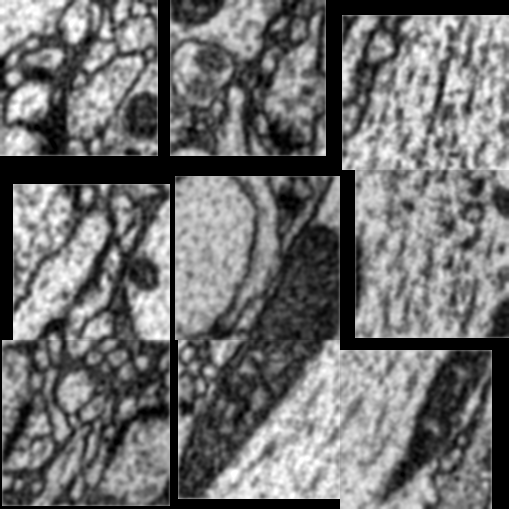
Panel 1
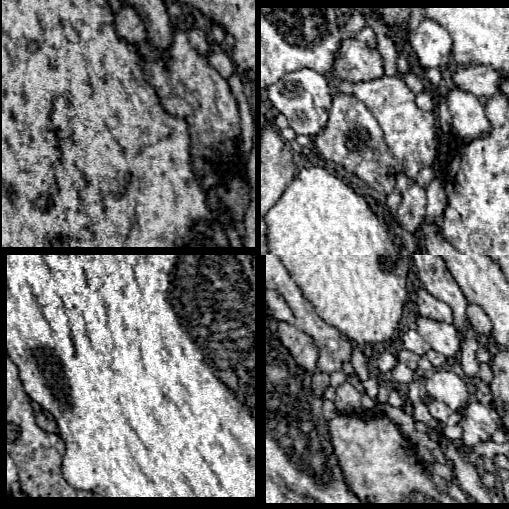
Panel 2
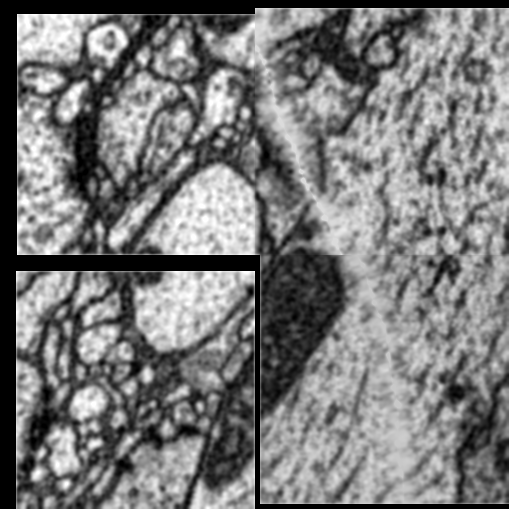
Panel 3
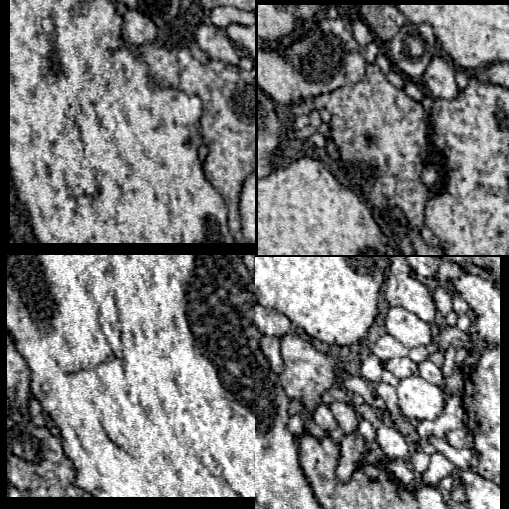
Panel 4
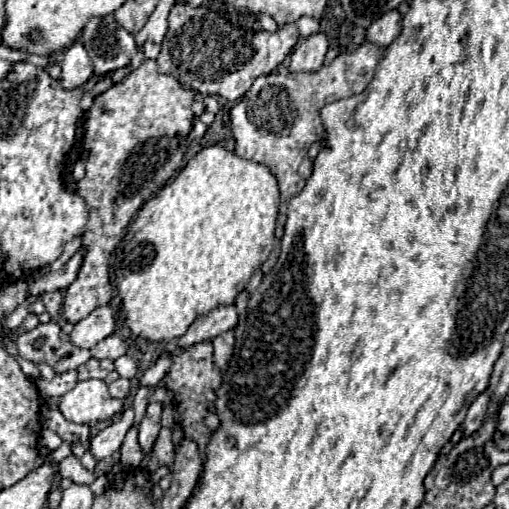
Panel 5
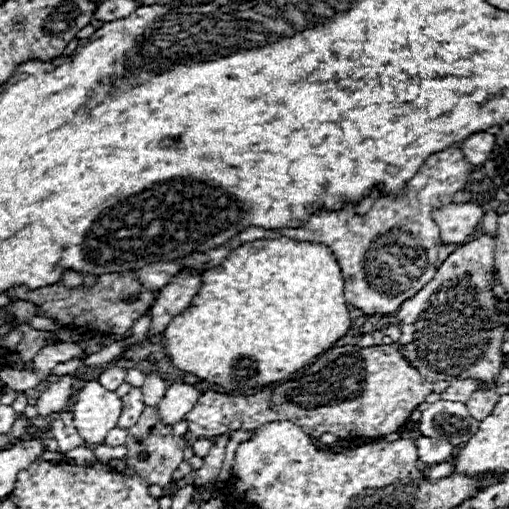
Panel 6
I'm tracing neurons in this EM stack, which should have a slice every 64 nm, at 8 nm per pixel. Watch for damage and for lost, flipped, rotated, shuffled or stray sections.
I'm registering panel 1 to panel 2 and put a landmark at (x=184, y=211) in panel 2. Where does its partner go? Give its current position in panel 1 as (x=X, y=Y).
(x=333, y=222)

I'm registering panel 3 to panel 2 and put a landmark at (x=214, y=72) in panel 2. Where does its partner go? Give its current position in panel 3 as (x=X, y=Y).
(x=296, y=92)

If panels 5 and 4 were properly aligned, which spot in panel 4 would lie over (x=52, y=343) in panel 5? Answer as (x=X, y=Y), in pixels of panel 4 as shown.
(x=446, y=338)

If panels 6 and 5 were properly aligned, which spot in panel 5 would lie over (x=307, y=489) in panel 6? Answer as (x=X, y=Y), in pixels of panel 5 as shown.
(x=20, y=187)

